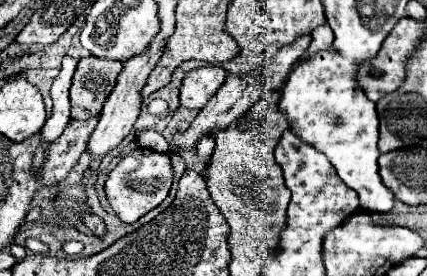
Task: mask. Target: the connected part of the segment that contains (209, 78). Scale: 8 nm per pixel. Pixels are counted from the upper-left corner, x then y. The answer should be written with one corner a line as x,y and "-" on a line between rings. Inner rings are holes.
201,67
185,73
179,101
181,107
201,111
203,105
221,89
227,73
221,67

